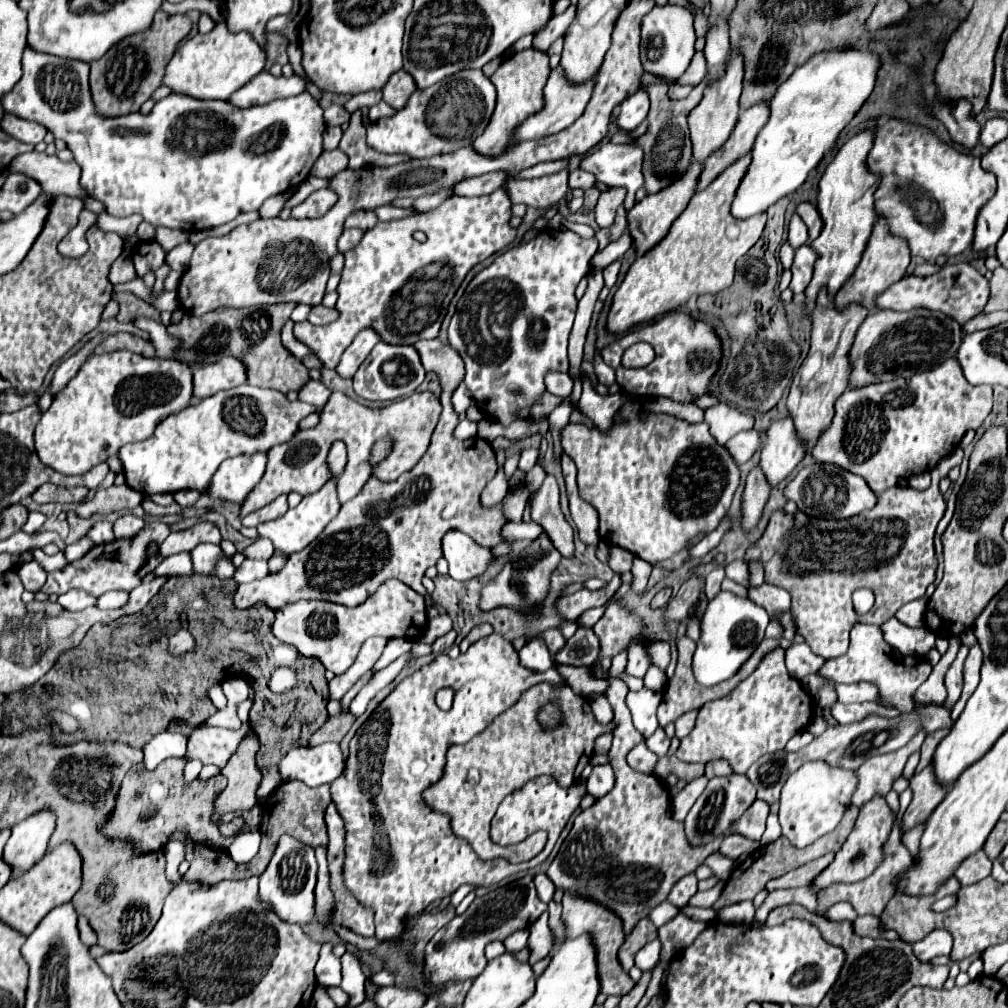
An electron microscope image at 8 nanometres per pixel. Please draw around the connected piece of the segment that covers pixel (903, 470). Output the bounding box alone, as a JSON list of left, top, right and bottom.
[812,359,994,495]

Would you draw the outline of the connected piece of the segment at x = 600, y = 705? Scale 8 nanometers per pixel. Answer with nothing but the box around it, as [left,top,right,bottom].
[590,695,612,725]

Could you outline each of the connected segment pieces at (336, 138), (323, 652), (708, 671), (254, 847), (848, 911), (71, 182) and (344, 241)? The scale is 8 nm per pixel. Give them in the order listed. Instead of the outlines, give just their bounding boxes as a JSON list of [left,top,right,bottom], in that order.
[[323,126,343,150],[272,579,426,673],[692,591,768,687],[228,831,260,863],[824,901,858,921],[10,153,86,197],[338,229,364,253]]

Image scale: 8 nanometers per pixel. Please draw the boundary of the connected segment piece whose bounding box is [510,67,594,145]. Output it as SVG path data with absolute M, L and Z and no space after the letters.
M556 67L552 73L550 73L550 79L544 87L544 107L536 113L532 113L530 117L526 117L512 133L512 141L510 145L516 145L516 143L522 143L522 141L528 141L528 139L540 139L540 137L548 137L548 135L554 135L566 127L570 127L582 113L584 113L584 107L592 95L592 87L594 87L594 77L588 79L584 85L572 85L564 79L564 73L560 71L560 67Z

